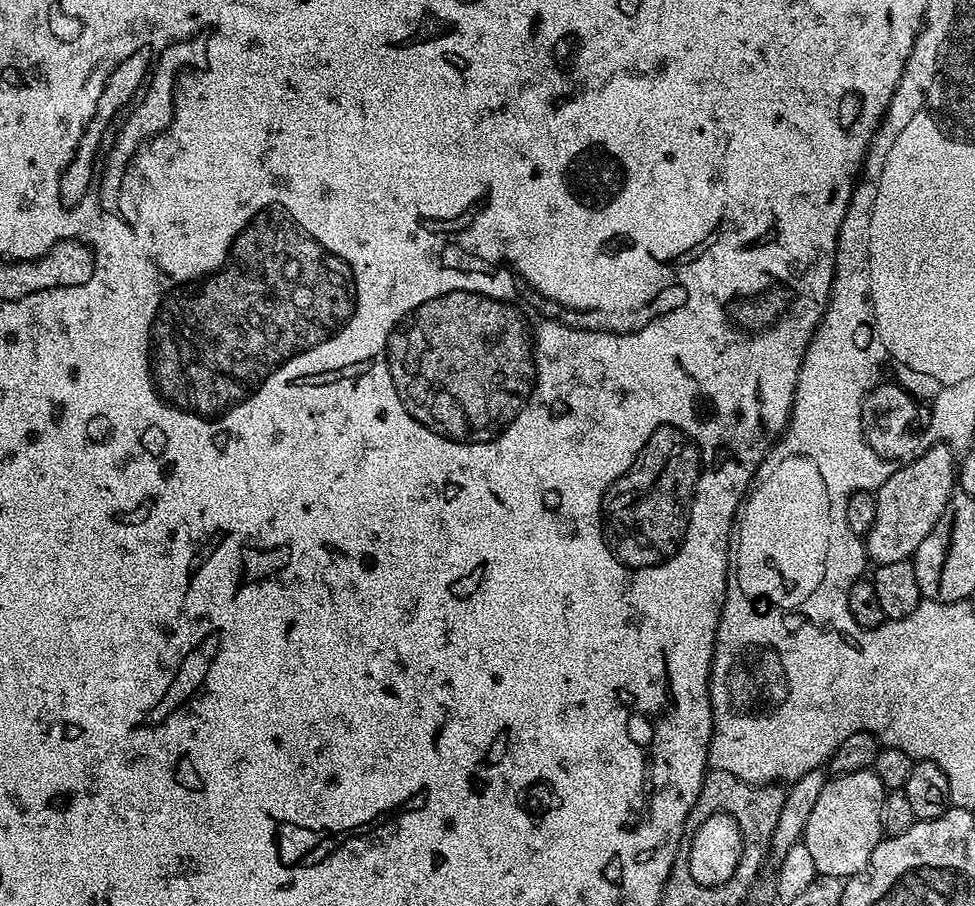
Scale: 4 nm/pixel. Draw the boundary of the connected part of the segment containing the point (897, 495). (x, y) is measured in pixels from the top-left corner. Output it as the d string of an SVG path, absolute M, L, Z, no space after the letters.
M935 444L930 450L916 456L914 462L901 464L900 468L874 495L876 513L874 526L870 526L866 537L866 555L873 565L886 562L911 560L918 550L918 542L934 530L934 522L946 510L953 492L958 488L958 456L946 444Z

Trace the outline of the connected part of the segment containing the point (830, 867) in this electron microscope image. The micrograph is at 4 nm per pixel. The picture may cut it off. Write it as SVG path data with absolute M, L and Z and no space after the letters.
M871 770L832 776L824 783L814 810L810 810L802 837L806 850L810 850L810 855L814 857L817 873L847 878L867 869L870 854L874 854L885 835L882 826L885 795L882 782Z

